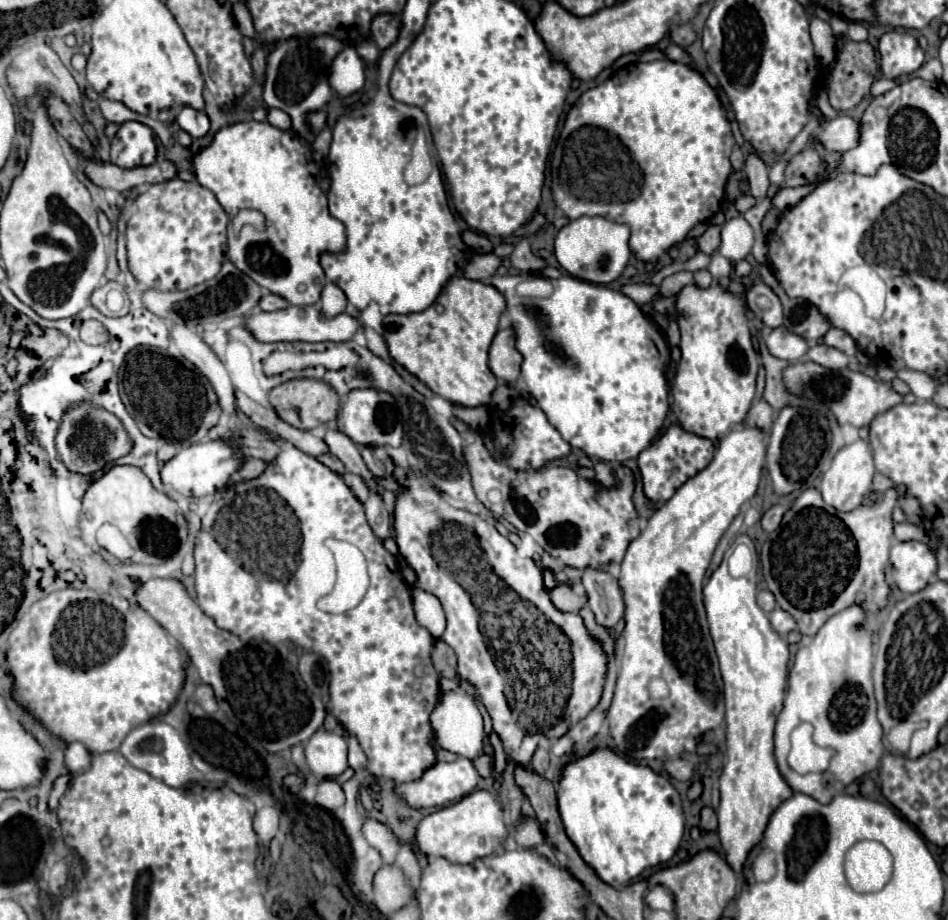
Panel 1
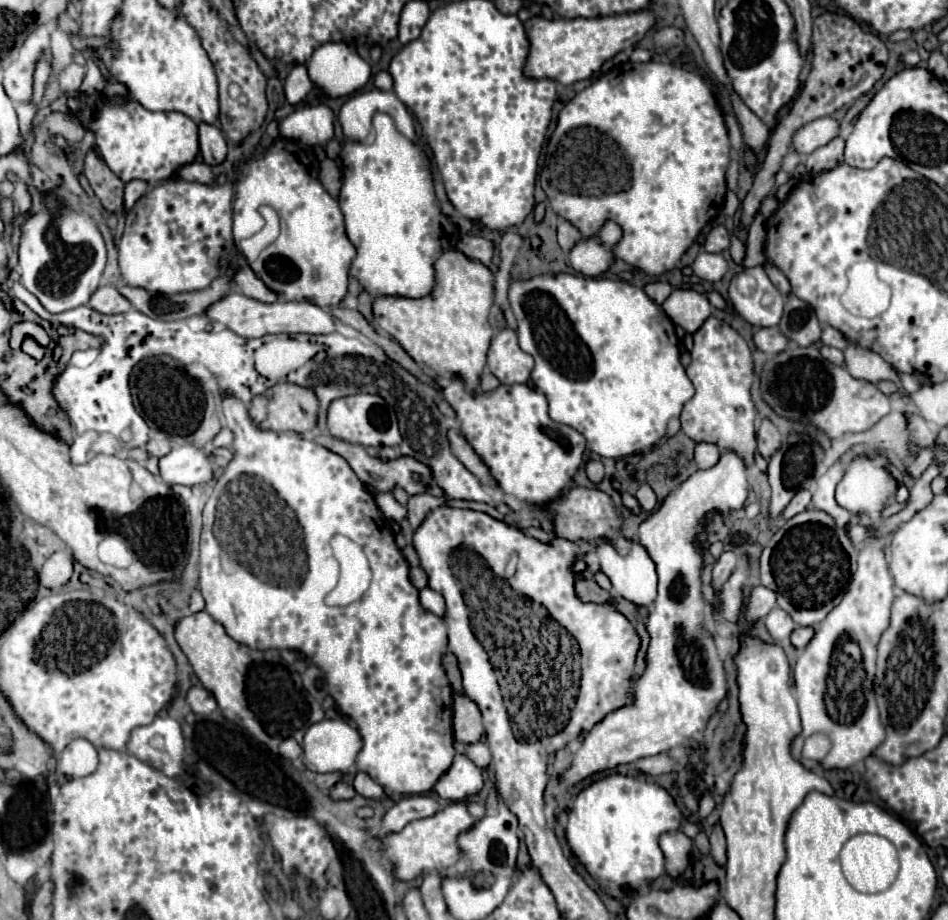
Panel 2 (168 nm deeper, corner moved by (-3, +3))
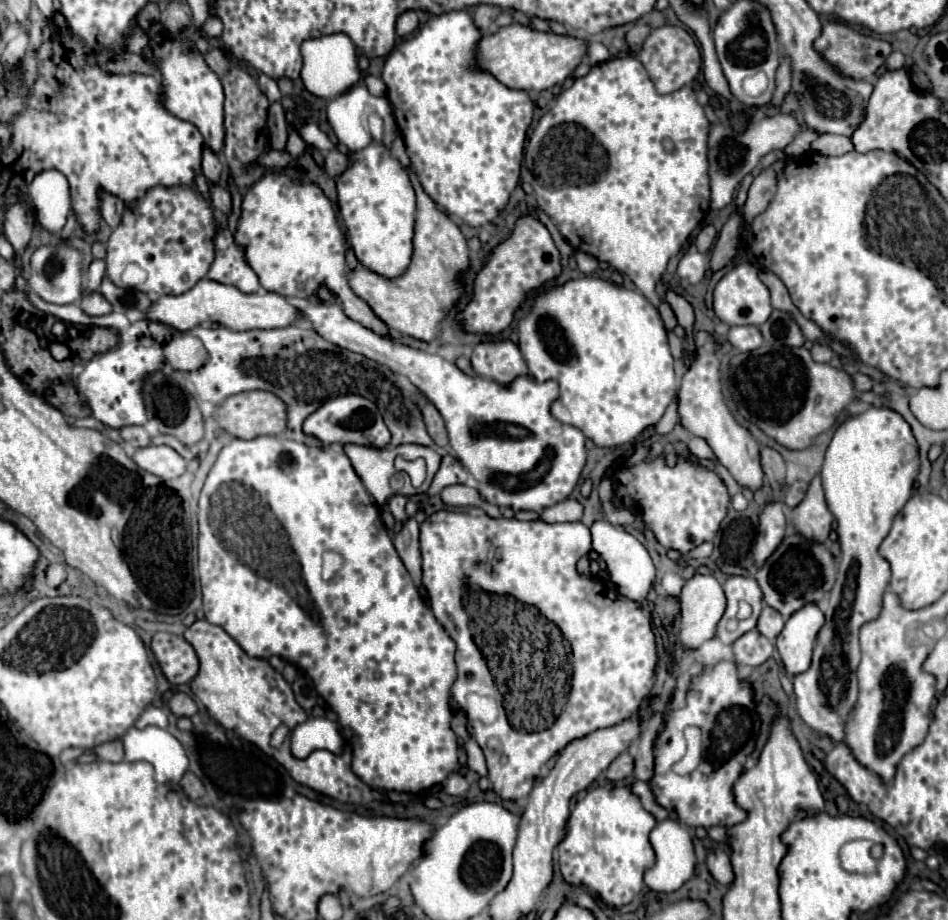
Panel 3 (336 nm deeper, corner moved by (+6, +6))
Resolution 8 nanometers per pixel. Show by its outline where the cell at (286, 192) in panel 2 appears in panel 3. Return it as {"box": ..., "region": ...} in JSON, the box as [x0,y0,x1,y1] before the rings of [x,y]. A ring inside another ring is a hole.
{"box":[234,169,388,337],"region":[[[266,169],[244,193],[234,241],[244,249],[248,265],[256,271],[266,291],[284,297],[310,297],[318,287],[326,287],[340,299],[344,313],[352,321],[388,337],[386,325],[348,285],[344,233],[340,231],[332,201],[316,183],[306,181],[302,175],[292,177],[286,169]]]}

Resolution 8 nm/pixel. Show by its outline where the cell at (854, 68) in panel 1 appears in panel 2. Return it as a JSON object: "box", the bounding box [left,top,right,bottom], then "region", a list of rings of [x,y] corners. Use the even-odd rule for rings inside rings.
{"box":[739,12,889,230],"region":[[[823,12],[821,16],[817,16],[813,20],[813,58],[811,58],[809,76],[807,76],[803,88],[799,90],[799,96],[795,98],[787,118],[783,118],[775,126],[771,138],[769,138],[763,168],[757,172],[753,188],[747,192],[745,200],[741,202],[741,220],[739,220],[741,230],[751,226],[761,200],[773,192],[775,172],[781,168],[781,158],[791,150],[791,136],[803,124],[823,118],[823,116],[831,116],[841,106],[851,104],[859,96],[869,92],[873,88],[873,84],[883,76],[887,58],[889,58],[887,46],[875,34],[863,32],[861,26],[853,18],[839,14],[839,12]],[[817,38],[823,38],[823,42],[819,46],[817,46]]]}

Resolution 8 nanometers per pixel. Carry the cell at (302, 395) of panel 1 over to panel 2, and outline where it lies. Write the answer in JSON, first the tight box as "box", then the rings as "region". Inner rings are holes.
{"box":[249,384,319,434],"region":[[[275,384],[267,392],[251,400],[249,418],[261,430],[303,434],[307,430],[313,430],[313,426],[317,424],[317,408],[319,408],[319,402],[315,400],[313,392],[307,392],[307,388],[299,388],[297,384]]]}

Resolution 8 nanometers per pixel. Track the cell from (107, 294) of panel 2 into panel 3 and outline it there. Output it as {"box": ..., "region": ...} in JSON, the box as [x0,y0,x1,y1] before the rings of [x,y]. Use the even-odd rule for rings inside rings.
{"box":[80,291,112,315],"region":[[[88,291],[84,293],[80,307],[84,313],[88,315],[108,315],[112,313],[112,305],[106,301],[106,297],[102,297],[102,293],[98,291]]]}

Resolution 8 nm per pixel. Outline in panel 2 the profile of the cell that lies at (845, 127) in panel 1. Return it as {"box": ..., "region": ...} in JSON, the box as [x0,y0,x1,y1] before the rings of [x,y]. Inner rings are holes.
{"box":[793,118,839,156],"region":[[[819,118],[805,126],[801,126],[793,134],[793,150],[801,156],[811,154],[819,146],[825,146],[829,140],[833,140],[839,134],[839,122],[833,118]]]}

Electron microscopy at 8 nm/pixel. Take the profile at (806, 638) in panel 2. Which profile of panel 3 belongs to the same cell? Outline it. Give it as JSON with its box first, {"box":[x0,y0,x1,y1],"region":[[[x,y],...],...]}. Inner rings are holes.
{"box":[776,605,824,673],"region":[[[806,605],[790,617],[778,635],[776,647],[788,673],[800,673],[810,667],[812,645],[818,629],[824,625],[824,615],[816,605]]]}

